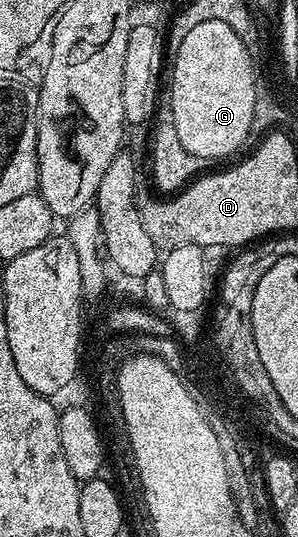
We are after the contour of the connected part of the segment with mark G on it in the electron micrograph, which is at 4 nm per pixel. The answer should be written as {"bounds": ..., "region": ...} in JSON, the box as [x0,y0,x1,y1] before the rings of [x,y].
{"bounds":[169,20,257,160],"region":[[[205,20],[205,24],[197,24],[193,28],[189,28],[189,32],[185,32],[185,40],[181,40],[181,48],[177,48],[177,52],[173,55],[172,62],[175,63],[172,66],[170,63],[169,66],[169,74],[171,70],[171,110],[169,110],[169,116],[173,120],[173,128],[177,132],[177,137],[181,139],[181,145],[185,147],[185,152],[193,152],[193,156],[201,156],[204,160],[227,158],[243,141],[248,141],[257,79],[257,69],[255,70],[251,60],[253,61],[252,51],[241,40],[241,36],[237,36],[237,32],[233,32],[233,28],[229,28],[229,24],[221,24],[221,20]]]}

